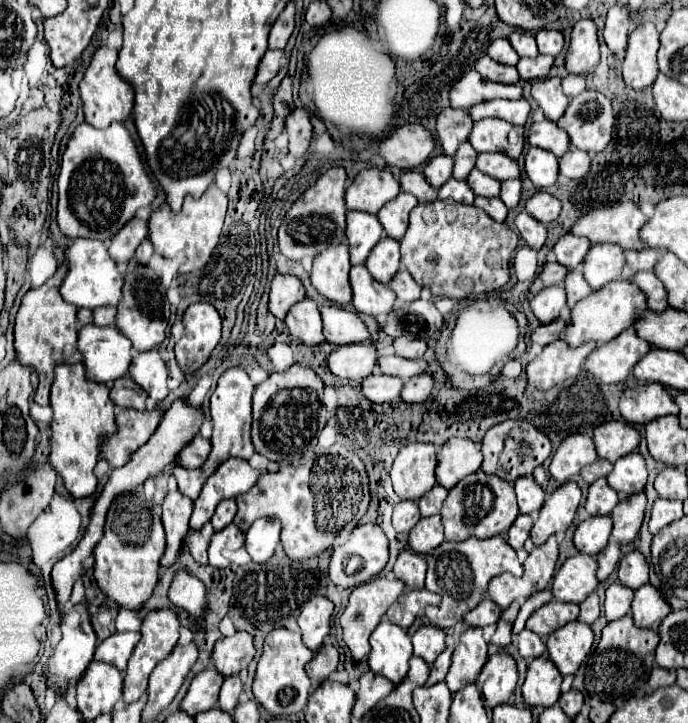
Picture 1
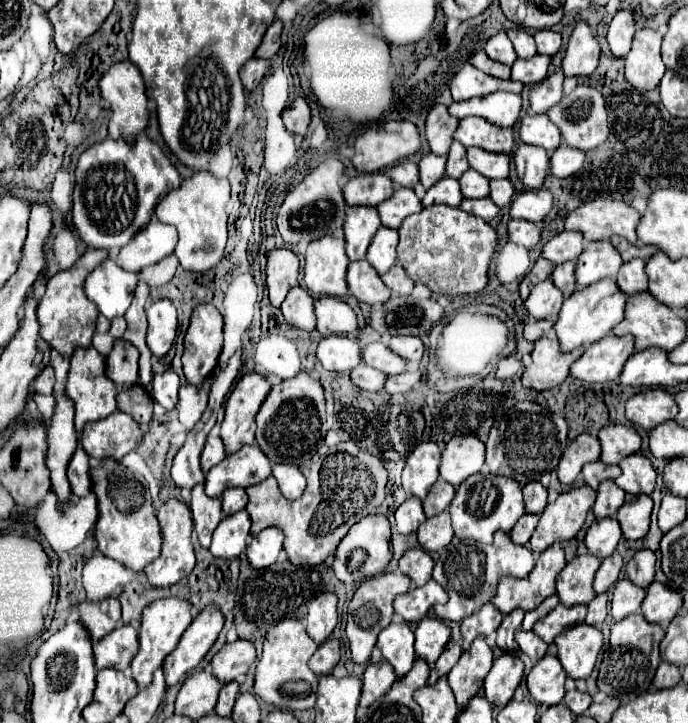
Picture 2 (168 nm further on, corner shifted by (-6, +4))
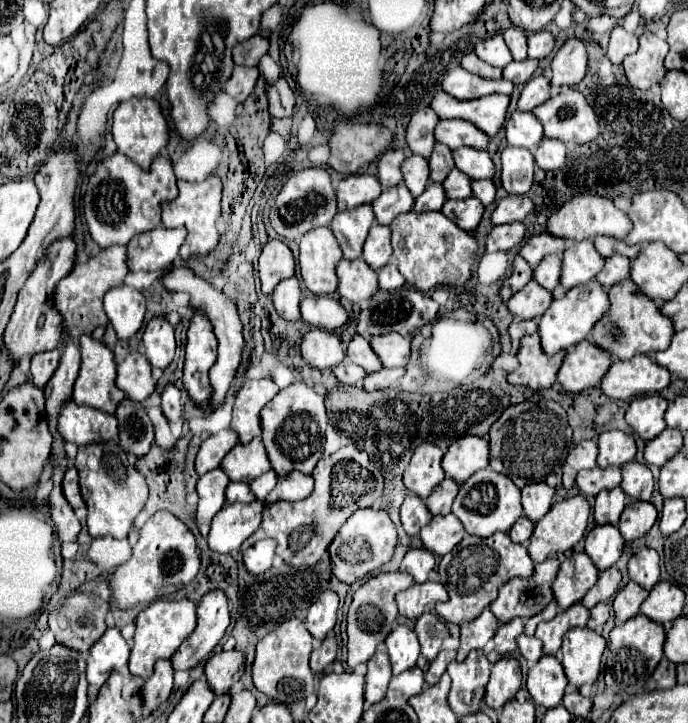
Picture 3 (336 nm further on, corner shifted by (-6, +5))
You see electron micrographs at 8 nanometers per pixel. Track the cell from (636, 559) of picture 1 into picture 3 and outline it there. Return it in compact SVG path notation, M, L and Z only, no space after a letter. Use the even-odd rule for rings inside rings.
M652 548L638 550L630 558L630 562L628 562L628 574L642 588L650 590L658 582L658 574L660 574L660 558L658 558L658 552L652 550Z

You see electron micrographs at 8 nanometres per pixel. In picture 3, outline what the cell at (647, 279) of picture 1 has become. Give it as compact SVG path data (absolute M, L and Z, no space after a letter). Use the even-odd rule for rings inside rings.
M618 254L606 258L604 270L596 276L596 280L598 280L604 288L610 288L610 286L614 286L616 282L622 282L622 280L626 280L626 278L630 278L630 258L618 256Z

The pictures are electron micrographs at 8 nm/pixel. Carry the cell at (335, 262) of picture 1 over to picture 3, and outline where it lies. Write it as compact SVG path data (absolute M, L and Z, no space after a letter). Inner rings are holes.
M330 228L310 230L300 240L300 274L306 288L318 296L338 290L336 264L342 260L342 250Z

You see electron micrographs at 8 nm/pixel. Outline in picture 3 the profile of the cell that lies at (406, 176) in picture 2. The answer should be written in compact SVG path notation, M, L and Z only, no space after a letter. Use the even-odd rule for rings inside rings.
M392 148L384 156L380 156L380 160L378 160L378 180L384 188L398 186L398 184L404 182L404 176L402 176L402 162L404 160L406 160L406 154L400 148Z

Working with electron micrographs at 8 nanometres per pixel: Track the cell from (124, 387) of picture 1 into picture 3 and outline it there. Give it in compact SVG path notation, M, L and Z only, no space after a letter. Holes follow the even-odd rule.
M124 398L118 404L116 418L120 420L120 446L126 446L134 456L146 454L154 442L154 432L144 406Z

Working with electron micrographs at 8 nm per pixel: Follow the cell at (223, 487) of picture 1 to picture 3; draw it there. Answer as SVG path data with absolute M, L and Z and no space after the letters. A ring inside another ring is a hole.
M254 438L250 444L236 444L224 456L220 468L232 482L250 484L252 480L270 470L270 462L260 438Z

